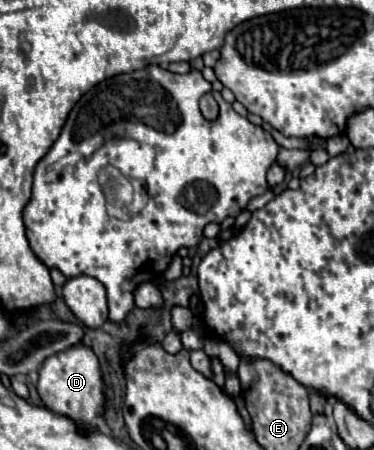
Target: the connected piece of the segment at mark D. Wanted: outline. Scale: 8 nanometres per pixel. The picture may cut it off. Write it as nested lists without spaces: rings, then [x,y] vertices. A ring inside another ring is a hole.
[[[73,346],[61,354],[53,354],[45,358],[45,362],[39,368],[37,378],[37,392],[43,404],[57,414],[65,414],[77,422],[81,430],[93,430],[87,426],[89,420],[97,418],[103,412],[103,384],[99,374],[99,362],[95,352],[89,346]]]

